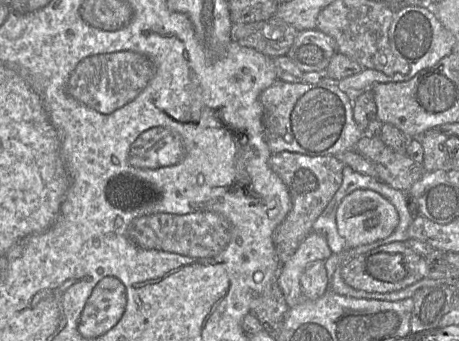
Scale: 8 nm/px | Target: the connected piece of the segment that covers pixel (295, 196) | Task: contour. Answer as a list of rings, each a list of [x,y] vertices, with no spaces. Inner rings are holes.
[[[283,151],[271,155],[269,166],[287,186],[292,201],[291,210],[273,233],[273,243],[281,267],[310,234],[314,222],[340,187],[344,164],[338,156],[309,156]]]

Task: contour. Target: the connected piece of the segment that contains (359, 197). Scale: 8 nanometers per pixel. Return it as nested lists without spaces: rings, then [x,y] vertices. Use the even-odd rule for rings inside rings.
[[[357,189],[343,198],[336,212],[338,233],[346,241],[347,248],[369,244],[390,236],[399,223],[393,204],[379,193],[369,189]]]

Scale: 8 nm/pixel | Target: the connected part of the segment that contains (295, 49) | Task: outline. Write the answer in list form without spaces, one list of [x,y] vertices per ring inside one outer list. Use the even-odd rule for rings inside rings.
[[[320,30],[299,31],[287,55],[303,72],[325,70],[333,55],[336,43]]]

